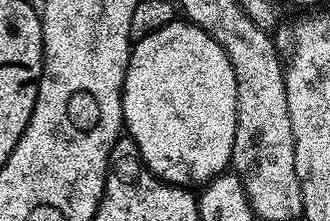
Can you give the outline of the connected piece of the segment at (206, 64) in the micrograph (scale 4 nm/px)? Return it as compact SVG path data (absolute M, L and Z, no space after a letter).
M178 18L173 23L163 26L163 30L155 30L155 34L147 34L147 38L136 41L129 53L129 65L125 75L125 86L121 90L123 102L124 131L135 142L135 146L141 155L141 161L145 167L167 184L174 186L204 186L215 177L222 175L230 167L233 158L233 143L235 142L235 130L237 129L237 83L235 82L235 70L231 70L231 62L219 42L208 36L197 24L190 24L184 19Z

